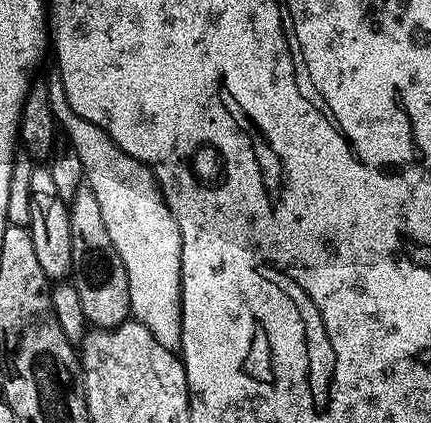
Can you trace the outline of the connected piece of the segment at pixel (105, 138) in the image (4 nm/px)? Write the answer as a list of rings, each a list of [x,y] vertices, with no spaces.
[[[53,76],[47,82],[47,89],[53,118],[79,156],[84,185],[98,201],[107,236],[111,236],[111,244],[115,244],[115,252],[119,260],[123,260],[123,268],[127,268],[132,317],[142,322],[163,348],[180,351],[183,240],[179,236],[179,224],[175,224],[175,216],[171,216],[161,195],[156,176],[150,167],[135,160],[135,156],[123,152],[103,128],[91,124],[91,120],[83,120],[83,116],[70,108],[60,77]]]

